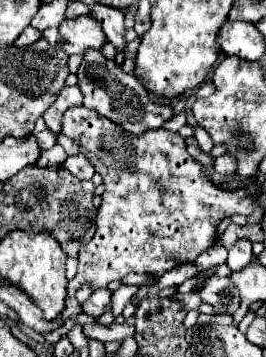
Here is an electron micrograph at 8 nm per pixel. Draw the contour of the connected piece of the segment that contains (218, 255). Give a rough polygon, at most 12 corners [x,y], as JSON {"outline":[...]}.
{"outline":[[223,246],[205,250],[193,264],[203,272],[225,264]]}

